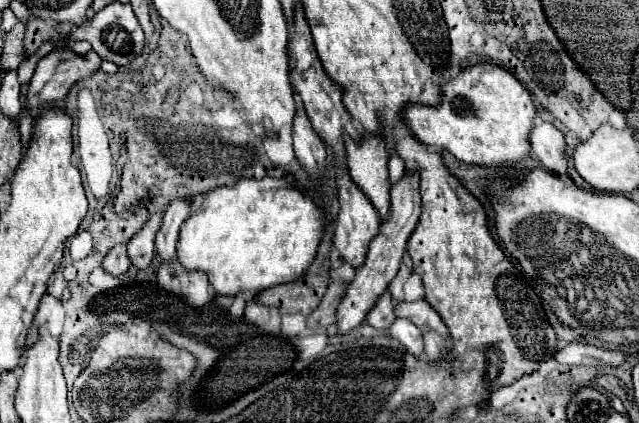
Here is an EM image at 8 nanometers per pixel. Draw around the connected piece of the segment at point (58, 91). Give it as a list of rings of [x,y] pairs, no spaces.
[[[56,48],[52,50],[48,56],[44,56],[36,70],[34,70],[34,76],[30,80],[30,92],[28,92],[28,106],[30,106],[30,114],[32,118],[36,120],[36,116],[40,114],[40,104],[58,104],[60,100],[66,98],[68,90],[80,82],[80,80],[86,80],[90,78],[98,68],[100,68],[102,60],[98,58],[98,54],[94,54],[92,50],[86,54],[86,56],[78,56],[76,52],[72,52],[70,48]]]

